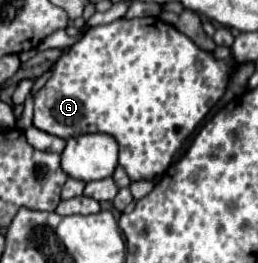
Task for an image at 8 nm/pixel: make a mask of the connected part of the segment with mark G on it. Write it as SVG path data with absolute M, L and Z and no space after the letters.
M159 17L117 19L87 29L71 51L57 61L51 79L35 95L33 125L63 139L81 133L109 133L119 143L119 165L125 167L131 181L151 179L171 165L175 151L225 93L227 71L225 61L213 59L211 53L199 49Z

